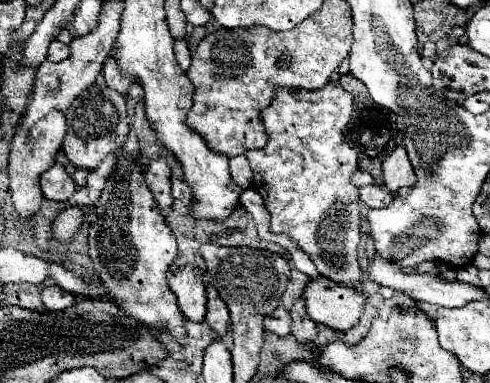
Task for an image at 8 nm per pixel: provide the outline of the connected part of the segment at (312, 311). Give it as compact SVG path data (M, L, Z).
M325 278L311 280L303 290L303 300L313 322L335 330L353 328L365 306L365 296L361 292Z

